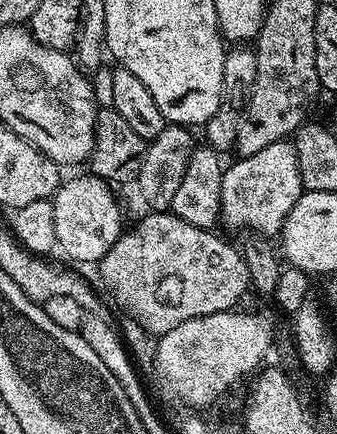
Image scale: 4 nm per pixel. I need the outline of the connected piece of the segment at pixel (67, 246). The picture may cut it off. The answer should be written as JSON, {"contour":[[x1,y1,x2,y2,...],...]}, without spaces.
{"contour":[[92,174,84,175,66,179,51,198,55,206,55,238,58,249,71,259,96,265,121,237,121,208,113,193,116,191,106,181]]}

